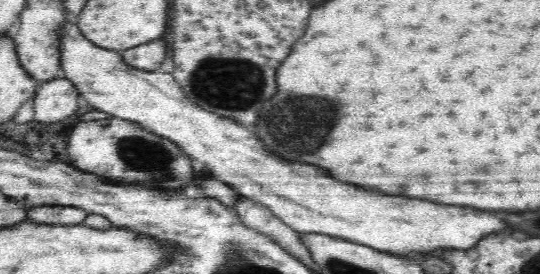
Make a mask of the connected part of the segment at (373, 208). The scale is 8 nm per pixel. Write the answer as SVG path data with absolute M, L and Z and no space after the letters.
M66 22L58 32L58 40L62 76L76 85L80 96L94 109L138 123L174 141L182 155L203 162L211 177L229 184L255 204L267 206L296 232L332 236L394 255L434 253L438 248L467 250L488 234L510 232L506 222L492 212L368 192L342 184L320 168L284 162L264 148L251 128L194 104L173 73L145 71L126 64L121 52L90 42L77 24Z

